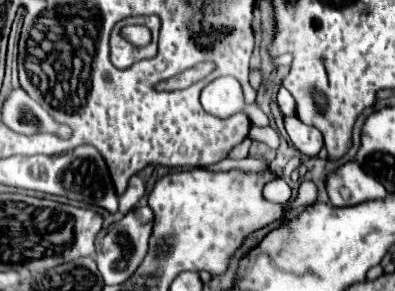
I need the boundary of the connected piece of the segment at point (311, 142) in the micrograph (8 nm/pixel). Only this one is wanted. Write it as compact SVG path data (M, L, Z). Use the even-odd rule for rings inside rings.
M292 118L284 120L284 128L286 128L294 148L300 154L304 154L304 156L316 156L322 150L324 140L322 140L322 134L320 134L318 128L306 126L300 120L292 120Z

